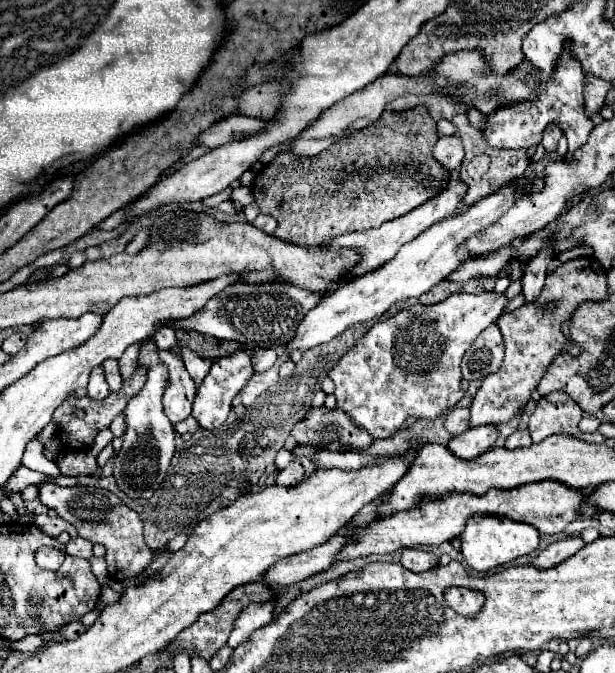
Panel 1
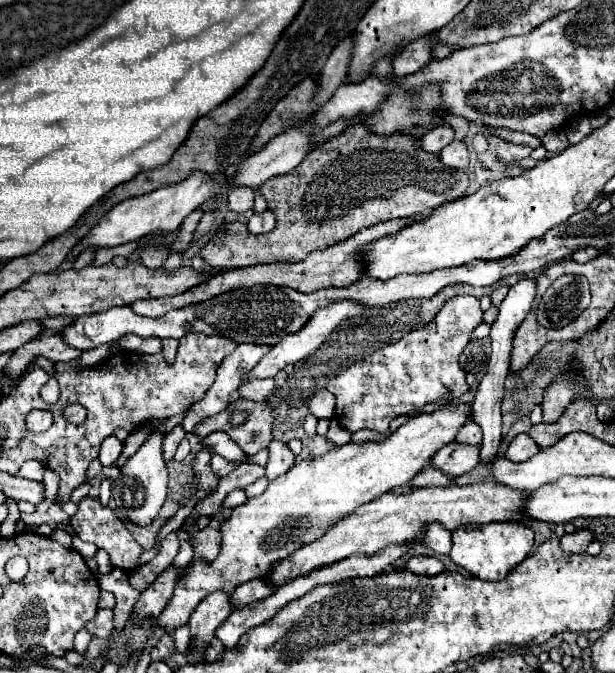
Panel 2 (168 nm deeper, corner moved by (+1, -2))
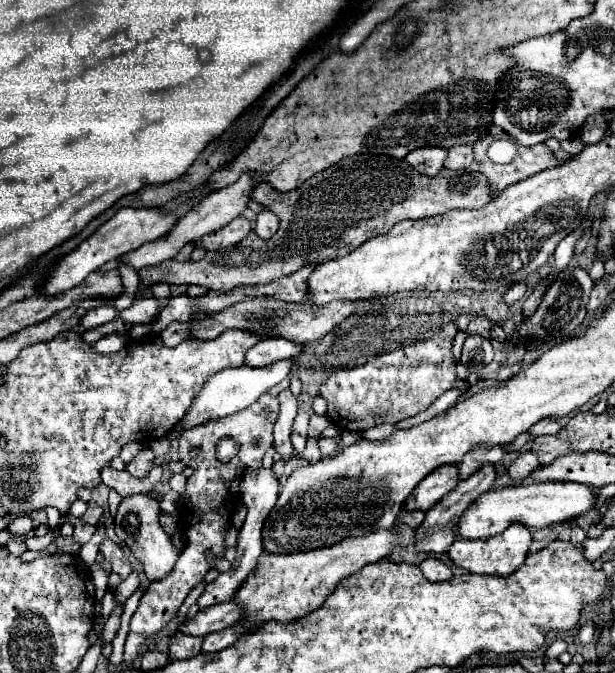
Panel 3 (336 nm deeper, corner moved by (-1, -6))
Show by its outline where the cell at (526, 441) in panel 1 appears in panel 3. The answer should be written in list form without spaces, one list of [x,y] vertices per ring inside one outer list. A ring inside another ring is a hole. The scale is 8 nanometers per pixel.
[[[525,451],[525,453],[521,453],[521,455],[511,463],[511,467],[509,467],[509,475],[511,475],[511,479],[523,481],[523,479],[527,479],[537,467],[539,467],[537,455],[531,453],[531,451]]]

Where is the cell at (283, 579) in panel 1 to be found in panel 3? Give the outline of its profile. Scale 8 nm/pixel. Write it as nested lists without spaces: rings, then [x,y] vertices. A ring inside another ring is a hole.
[[[225,601],[225,603],[217,603],[217,607],[207,607],[205,611],[199,611],[193,619],[179,623],[177,629],[185,635],[203,637],[231,627],[233,623],[239,621],[239,615],[241,615],[241,607],[233,601]]]

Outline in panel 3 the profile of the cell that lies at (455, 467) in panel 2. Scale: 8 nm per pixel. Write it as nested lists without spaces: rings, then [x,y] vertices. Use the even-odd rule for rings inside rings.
[[[457,465],[437,467],[437,471],[433,471],[433,475],[429,475],[429,479],[423,479],[417,485],[417,491],[413,491],[413,495],[409,495],[403,509],[409,513],[417,511],[417,509],[429,511],[447,491],[451,491],[459,483],[457,473],[459,473]]]

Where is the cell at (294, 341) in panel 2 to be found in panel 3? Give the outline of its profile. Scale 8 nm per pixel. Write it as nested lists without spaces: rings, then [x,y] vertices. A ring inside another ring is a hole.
[[[277,361],[277,363],[267,365],[267,367],[241,365],[241,367],[229,367],[229,369],[219,371],[217,375],[209,377],[207,383],[203,385],[203,389],[197,393],[197,397],[193,397],[189,413],[183,415],[183,419],[179,421],[179,425],[175,429],[183,433],[189,427],[199,427],[199,425],[203,425],[207,421],[221,419],[221,417],[227,417],[231,413],[237,413],[237,411],[249,407],[263,393],[267,393],[273,385],[277,385],[279,381],[283,381],[291,373],[291,367],[293,367],[293,361]]]

